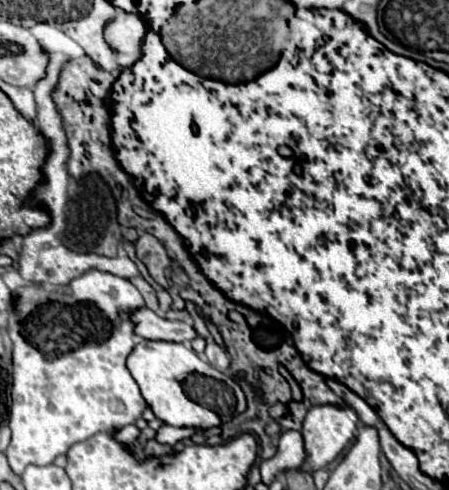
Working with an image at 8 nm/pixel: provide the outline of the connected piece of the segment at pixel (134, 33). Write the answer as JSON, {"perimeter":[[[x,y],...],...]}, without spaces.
{"perimeter":[[[116,13],[114,21],[106,25],[106,41],[118,49],[118,63],[132,67],[136,63],[136,51],[142,49],[148,23],[136,13]]]}

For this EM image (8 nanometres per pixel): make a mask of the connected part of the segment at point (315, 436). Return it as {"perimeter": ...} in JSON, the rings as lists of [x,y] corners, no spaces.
{"perimeter":[[[318,405],[308,411],[304,419],[302,437],[304,437],[304,451],[306,451],[304,463],[310,467],[310,471],[324,469],[328,463],[332,463],[342,453],[344,447],[348,447],[348,443],[352,441],[356,433],[356,423],[358,423],[358,415],[350,407]]]}

